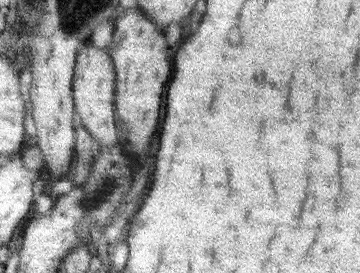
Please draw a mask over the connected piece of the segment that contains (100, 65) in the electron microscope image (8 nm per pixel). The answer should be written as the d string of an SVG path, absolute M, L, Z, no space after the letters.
M93 42L85 44L79 52L77 74L75 74L77 116L83 118L89 132L95 134L103 146L115 146L121 142L119 124L117 124L117 92L119 92L119 70L109 48L101 50Z

